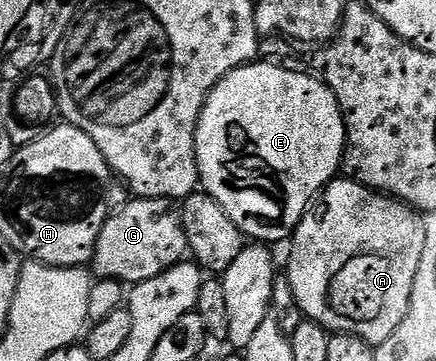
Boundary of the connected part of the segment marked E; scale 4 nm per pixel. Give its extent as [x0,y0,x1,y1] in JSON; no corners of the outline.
[196,60,346,244]

